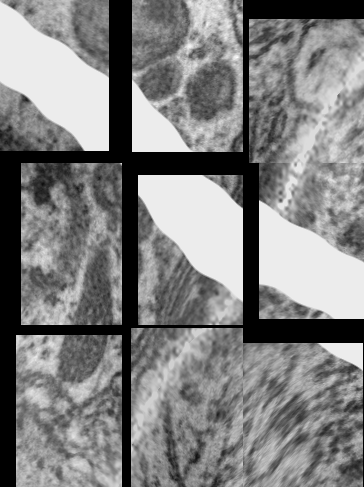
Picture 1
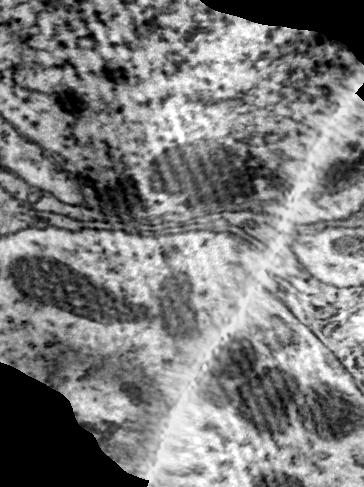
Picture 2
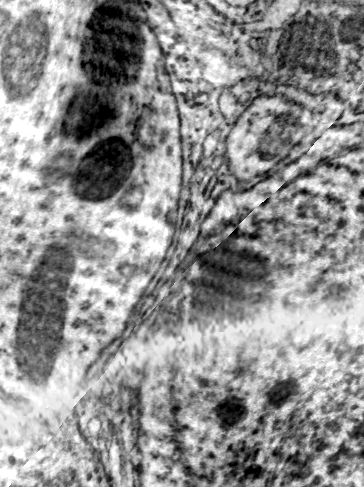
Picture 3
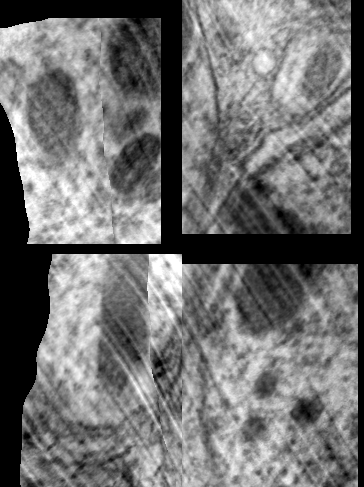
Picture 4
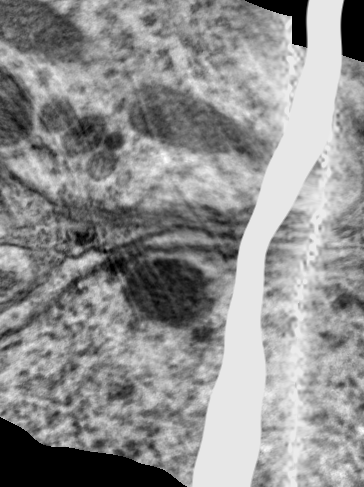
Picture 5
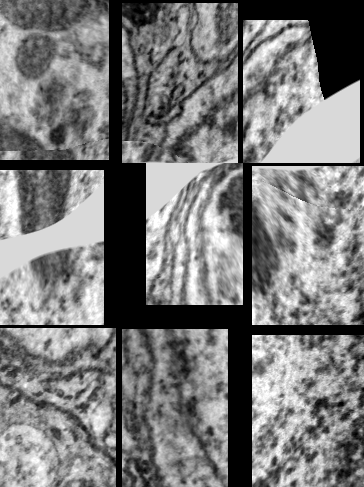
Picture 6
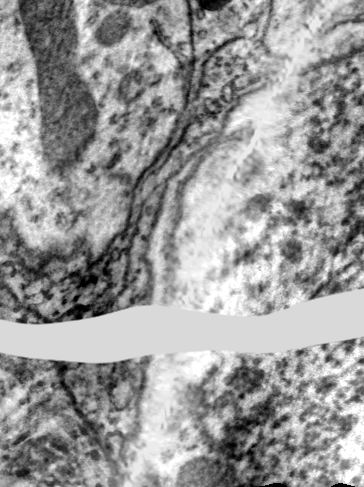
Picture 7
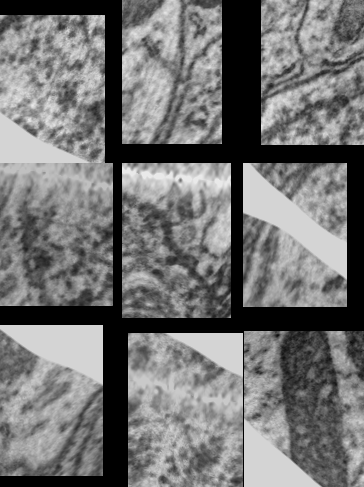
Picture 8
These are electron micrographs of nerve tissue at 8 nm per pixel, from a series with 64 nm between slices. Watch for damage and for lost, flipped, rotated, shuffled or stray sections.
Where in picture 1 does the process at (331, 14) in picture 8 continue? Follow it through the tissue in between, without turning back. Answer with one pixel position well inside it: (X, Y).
(335, 51)

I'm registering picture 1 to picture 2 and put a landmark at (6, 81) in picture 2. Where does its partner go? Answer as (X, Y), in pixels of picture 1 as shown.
(202, 478)

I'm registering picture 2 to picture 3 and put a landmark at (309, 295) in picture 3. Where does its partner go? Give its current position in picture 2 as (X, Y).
(226, 111)

